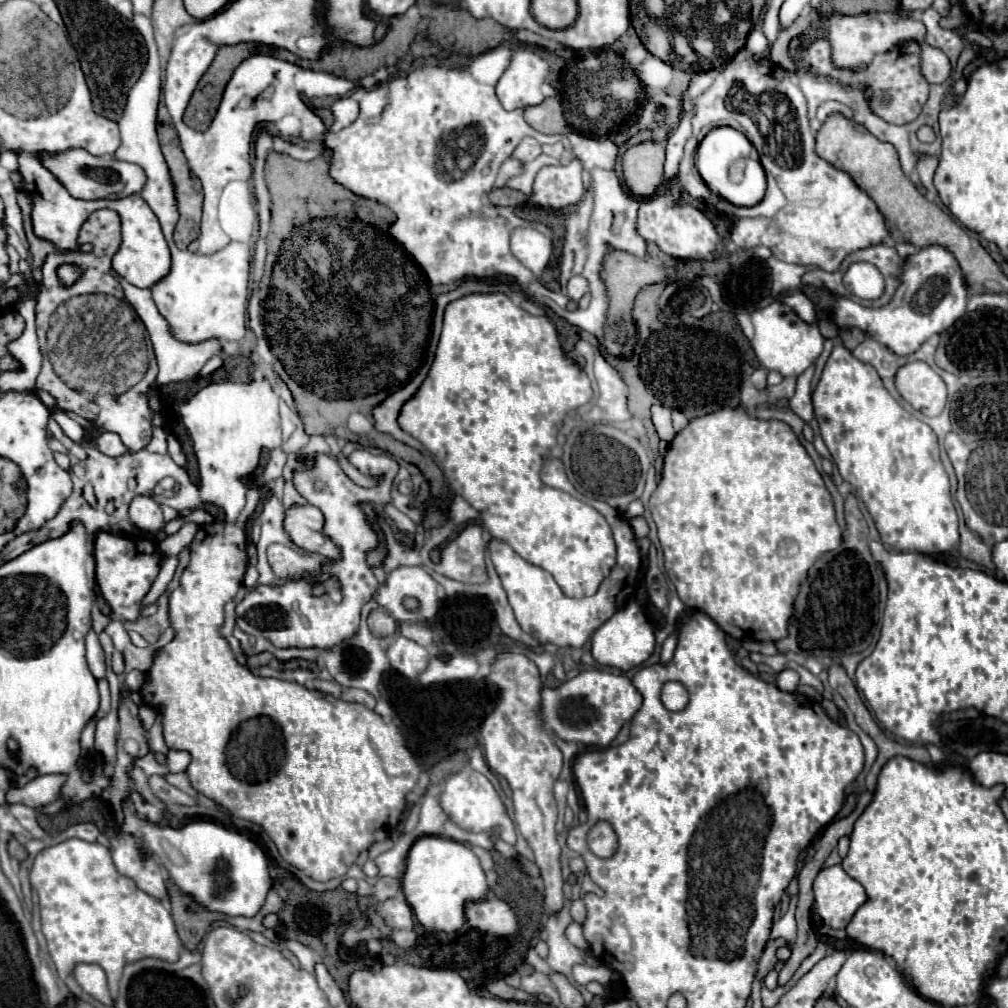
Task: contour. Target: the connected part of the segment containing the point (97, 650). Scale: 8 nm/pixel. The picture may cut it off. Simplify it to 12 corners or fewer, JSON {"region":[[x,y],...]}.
{"region":[[93,630],[87,634],[87,664],[97,680],[105,678],[105,654]]}

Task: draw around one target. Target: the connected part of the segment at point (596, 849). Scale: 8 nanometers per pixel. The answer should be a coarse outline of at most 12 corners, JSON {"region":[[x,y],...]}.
{"region":[[597,822],[587,836],[601,858],[617,850],[617,836],[607,822]]}

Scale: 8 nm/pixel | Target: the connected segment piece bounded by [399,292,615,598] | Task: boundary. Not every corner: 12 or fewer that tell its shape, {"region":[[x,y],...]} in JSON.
{"region":[[449,303],[399,424],[491,538],[593,596],[603,514],[539,478],[593,396],[547,316]]}

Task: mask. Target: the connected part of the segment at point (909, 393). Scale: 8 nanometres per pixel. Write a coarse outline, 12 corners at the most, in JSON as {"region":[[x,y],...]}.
{"region":[[925,362],[895,376],[899,394],[925,416],[939,416],[947,386]]}

